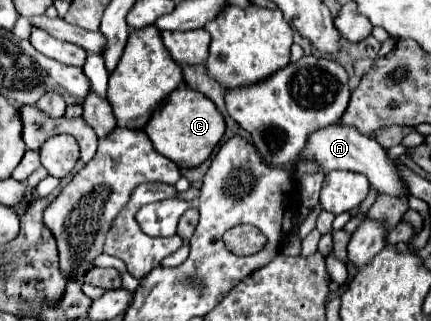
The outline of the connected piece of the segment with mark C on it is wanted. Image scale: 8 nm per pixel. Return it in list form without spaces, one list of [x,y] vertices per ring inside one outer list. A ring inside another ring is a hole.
[[[178,87],[158,105],[144,131],[160,155],[168,157],[178,167],[198,167],[212,155],[214,147],[222,139],[224,119],[206,95],[190,87]]]

